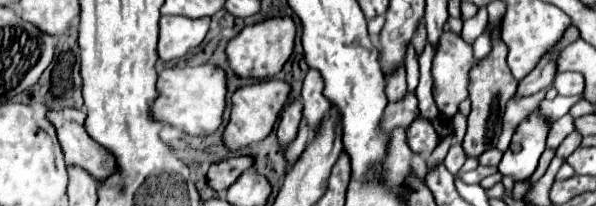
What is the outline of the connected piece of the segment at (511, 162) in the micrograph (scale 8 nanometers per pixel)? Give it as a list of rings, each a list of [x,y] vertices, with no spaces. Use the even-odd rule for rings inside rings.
[[[532,111],[514,131],[512,143],[504,153],[498,171],[502,175],[514,175],[516,181],[528,179],[538,167],[538,159],[546,149],[548,123],[538,111]]]

